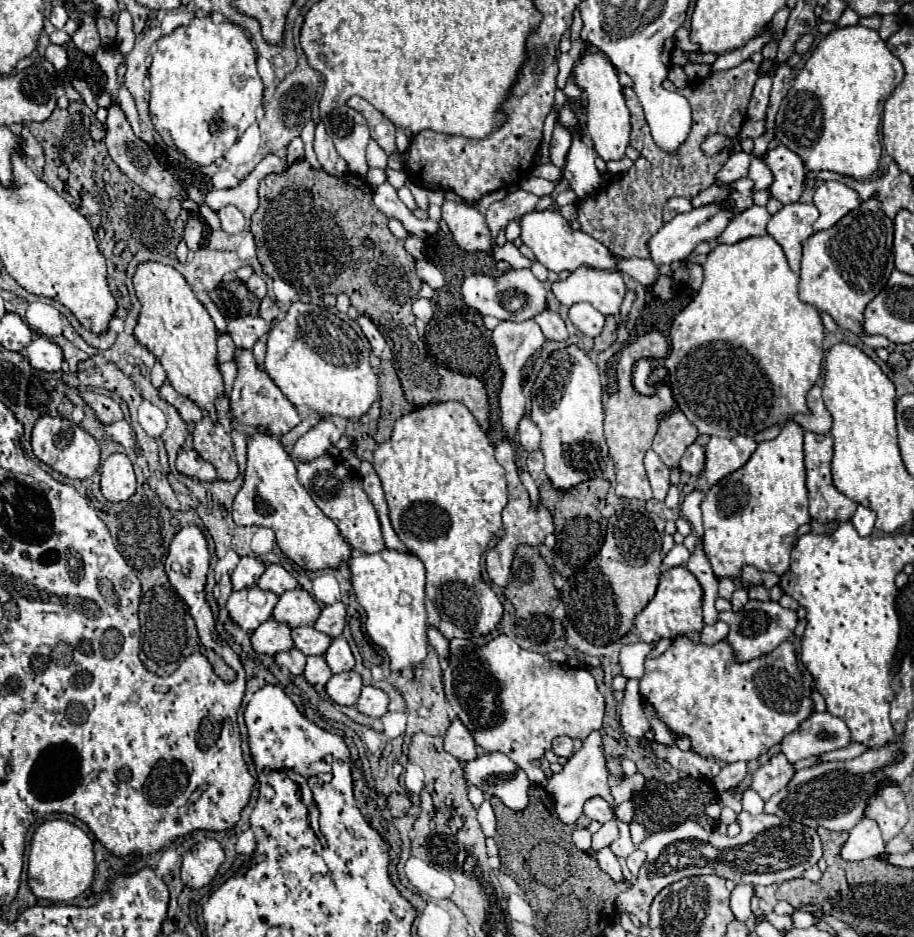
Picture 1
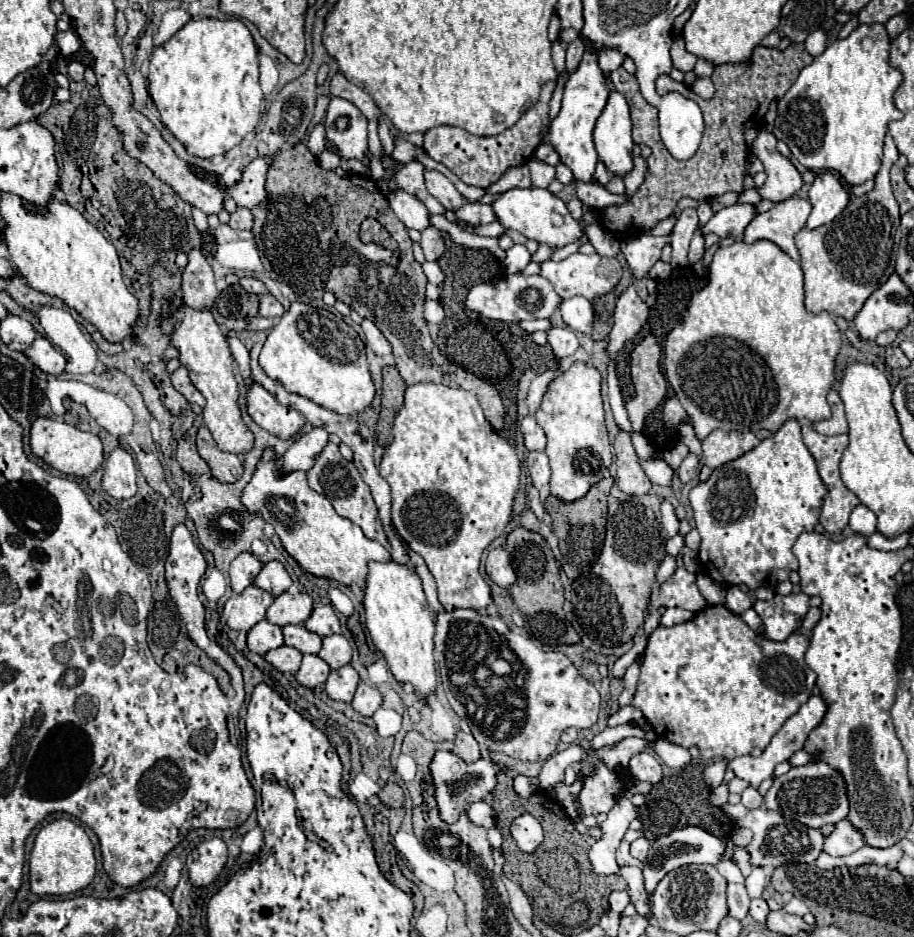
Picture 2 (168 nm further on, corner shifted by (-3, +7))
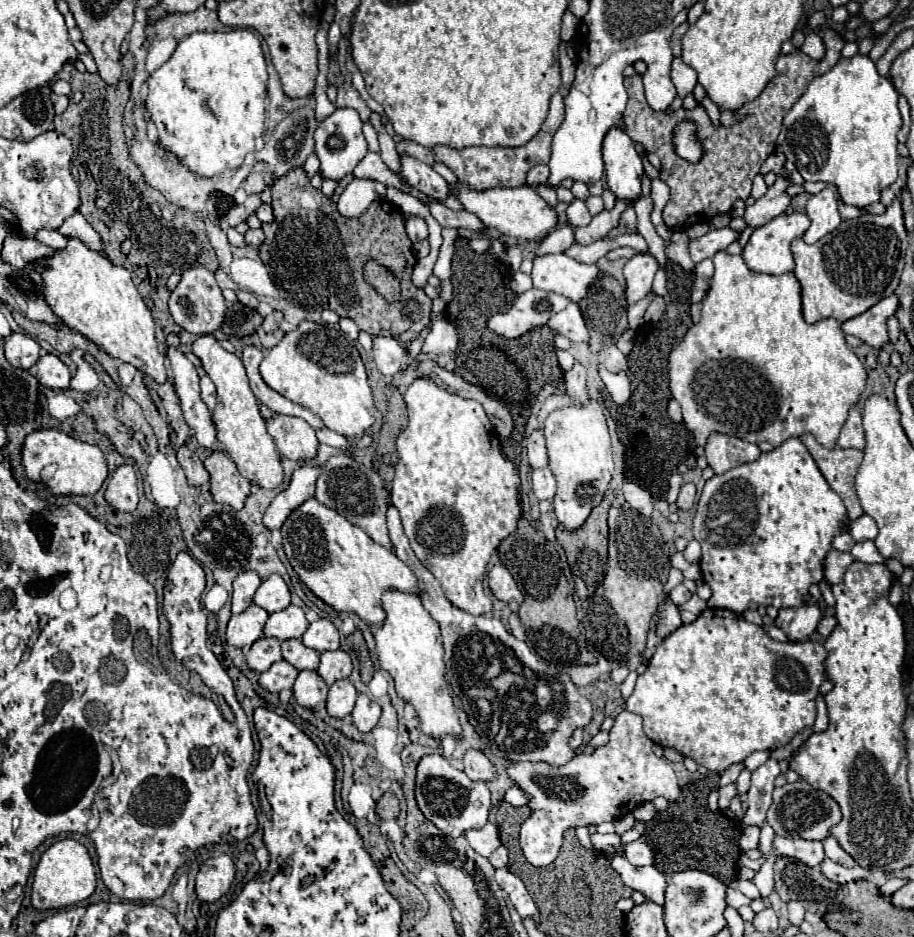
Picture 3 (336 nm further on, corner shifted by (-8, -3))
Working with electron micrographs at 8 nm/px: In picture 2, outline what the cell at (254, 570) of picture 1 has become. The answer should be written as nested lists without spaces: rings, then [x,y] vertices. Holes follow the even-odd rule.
[[[240,553],[232,563],[230,563],[230,583],[234,593],[242,593],[260,573],[262,563],[254,553]]]

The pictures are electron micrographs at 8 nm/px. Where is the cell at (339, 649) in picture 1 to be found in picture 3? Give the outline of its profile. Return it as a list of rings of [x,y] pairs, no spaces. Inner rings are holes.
[[[341,649],[323,651],[321,653],[321,663],[317,667],[317,675],[327,685],[331,685],[331,683],[335,683],[339,679],[347,679],[351,675],[351,669],[353,669],[351,657],[345,651],[341,651]]]

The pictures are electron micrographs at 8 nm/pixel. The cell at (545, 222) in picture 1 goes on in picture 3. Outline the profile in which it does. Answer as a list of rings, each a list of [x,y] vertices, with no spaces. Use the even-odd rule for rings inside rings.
[[[457,181],[457,185],[449,185],[449,195],[457,197],[465,211],[477,215],[483,225],[499,229],[507,237],[517,239],[539,239],[557,223],[557,213],[551,209],[535,191],[535,187],[521,185],[521,187],[493,187],[493,189],[471,189],[463,181]]]

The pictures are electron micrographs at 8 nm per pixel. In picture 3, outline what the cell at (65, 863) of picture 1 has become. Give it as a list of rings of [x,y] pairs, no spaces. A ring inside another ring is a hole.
[[[75,839],[57,841],[39,859],[39,865],[37,865],[35,877],[33,877],[31,905],[39,911],[75,905],[75,903],[87,899],[95,891],[95,881],[97,881],[95,867],[93,867],[93,861],[89,857],[87,849]]]

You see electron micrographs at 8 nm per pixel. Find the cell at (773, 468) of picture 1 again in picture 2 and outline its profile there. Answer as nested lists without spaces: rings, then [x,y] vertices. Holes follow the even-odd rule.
[[[788,419],[772,437],[752,451],[712,471],[710,479],[690,491],[696,529],[702,537],[698,559],[716,583],[770,587],[798,569],[792,545],[800,533],[812,531],[820,517],[826,487],[806,449],[800,423]]]

